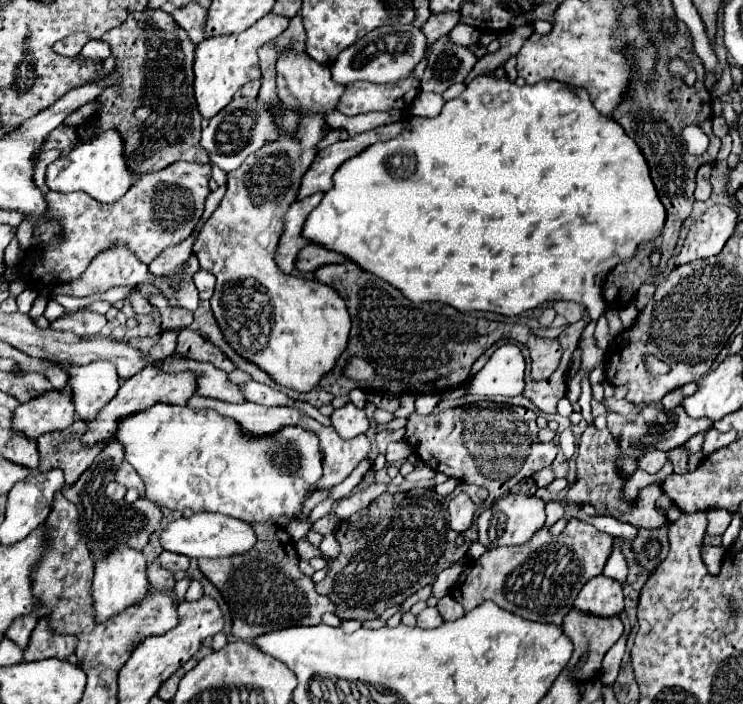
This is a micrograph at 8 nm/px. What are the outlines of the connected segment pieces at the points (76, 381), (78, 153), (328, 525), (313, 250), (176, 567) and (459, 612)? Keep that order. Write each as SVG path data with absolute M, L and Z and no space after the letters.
M48 359L52 365L62 367L68 375L68 383L72 387L72 399L76 405L76 413L80 419L88 421L96 411L100 411L110 397L118 391L118 373L116 367L108 361L94 361L90 365L66 367L60 361Z
M106 131L104 135L82 143L80 147L72 149L66 157L60 157L46 167L48 189L58 193L84 191L100 203L114 203L134 183L134 175L128 175L128 167L124 167L122 147L124 145L120 143L120 135L116 135L116 131Z
M327 514L323 518L319 519L312 525L311 530L314 532L320 533L322 536L330 534L334 534L340 521L338 521L337 517L334 514Z
M312 243L306 245L298 257L296 257L296 269L302 273L310 273L316 267L322 267L324 263L346 263L348 259L344 259L342 255L336 255L332 251L326 251L324 247L314 247Z
M164 551L160 555L160 563L168 569L168 571L186 571L188 565L190 565L190 559L186 555L176 555L176 553L168 553Z
M442 597L442 599L438 599L438 611L440 611L440 615L444 617L444 621L456 621L456 619L460 619L466 611L460 607L460 603L456 603L452 597Z

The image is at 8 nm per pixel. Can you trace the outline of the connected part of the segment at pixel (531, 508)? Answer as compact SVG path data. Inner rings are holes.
M510 493L502 499L498 499L490 509L482 511L478 517L478 539L480 543L486 543L488 549L498 545L522 545L526 543L538 529L544 527L546 513L544 513L544 501L536 495L516 495Z

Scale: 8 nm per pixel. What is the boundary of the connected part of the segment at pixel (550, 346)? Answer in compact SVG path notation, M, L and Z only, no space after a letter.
M528 335L528 339L522 343L530 349L534 379L544 379L558 367L558 361L562 355L562 347L558 339L544 339L544 337Z

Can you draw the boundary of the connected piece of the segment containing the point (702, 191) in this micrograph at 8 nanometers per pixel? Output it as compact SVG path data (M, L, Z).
M706 163L698 169L698 173L696 173L696 193L694 193L696 201L706 201L710 197L710 189L712 189L710 187L710 171L714 169L714 165L716 163Z

